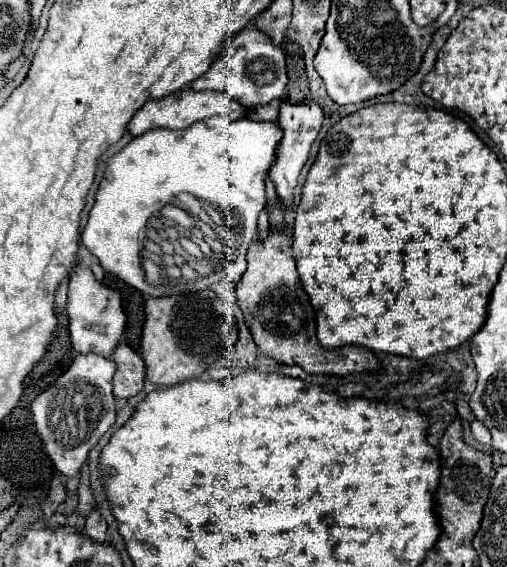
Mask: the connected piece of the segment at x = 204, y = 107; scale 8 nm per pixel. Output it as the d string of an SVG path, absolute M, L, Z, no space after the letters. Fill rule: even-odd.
M184 88L182 92L174 94L174 96L166 96L160 102L148 102L146 106L142 106L134 120L130 120L128 130L132 136L140 136L148 130L154 128L168 128L168 130L184 130L194 122L200 122L204 118L216 116L216 114L224 114L224 116L232 116L232 120L244 118L246 110L242 108L242 104L238 104L236 100L232 100L230 96L222 94L222 92L194 92L190 88Z

